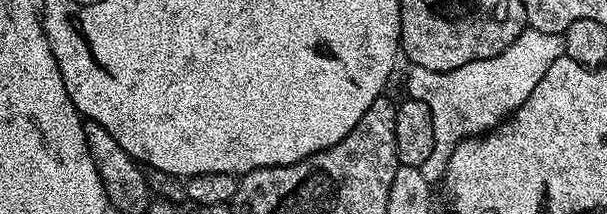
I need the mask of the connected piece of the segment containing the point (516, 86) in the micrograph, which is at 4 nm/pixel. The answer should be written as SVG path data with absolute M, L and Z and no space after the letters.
M525 27L496 57L468 61L466 67L454 71L426 71L426 67L412 65L408 73L407 96L413 101L426 103L434 115L434 135L441 146L455 146L469 137L481 136L512 116L530 91L542 83L542 75L550 71L554 59L564 56L564 38L558 33L538 31Z

